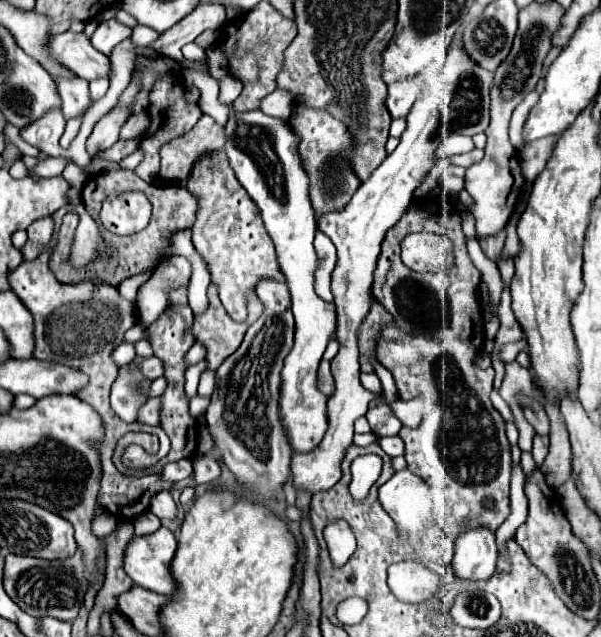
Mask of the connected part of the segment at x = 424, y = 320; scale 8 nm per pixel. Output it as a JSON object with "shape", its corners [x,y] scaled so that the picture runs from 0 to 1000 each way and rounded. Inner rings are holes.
{"shape":[[[694,320],[694,327],[684,323],[684,330],[674,333],[674,339],[644,364],[637,383],[634,383],[634,399],[631,399],[631,411],[627,411],[627,421],[624,421],[624,443],[621,443],[621,465],[627,474],[634,474],[641,480],[641,487],[654,496],[654,509],[647,515],[641,515],[641,521],[634,521],[631,527],[631,537],[627,537],[627,565],[654,587],[657,593],[657,603],[661,603],[661,619],[667,628],[684,628],[684,625],[694,625],[694,622],[704,622],[710,631],[720,634],[720,641],[714,647],[707,647],[704,653],[704,662],[694,669],[694,672],[667,672],[664,684],[671,688],[674,694],[674,719],[677,719],[677,735],[684,741],[691,741],[694,747],[700,747],[724,772],[727,772],[727,785],[724,785],[724,794],[720,794],[720,810],[724,810],[724,819],[717,819],[717,826],[707,832],[707,841],[704,841],[704,857],[700,857],[700,870],[707,876],[717,876],[724,882],[730,882],[734,889],[744,889],[750,885],[754,879],[754,848],[757,841],[780,829],[780,826],[807,826],[814,832],[827,832],[840,813],[847,810],[847,750],[850,750],[850,700],[844,694],[844,681],[840,681],[840,659],[837,653],[820,641],[817,634],[817,612],[820,612],[820,578],[797,578],[790,571],[790,562],[794,556],[804,549],[804,531],[807,531],[807,518],[804,518],[804,490],[800,490],[800,474],[797,474],[797,465],[794,465],[794,452],[800,446],[800,427],[787,418],[780,399],[777,399],[777,389],[774,389],[774,367],[767,361],[767,342],[760,333],[739,333],[734,339],[720,339],[712,336],[710,323],[707,320]],[[687,364],[719,364],[727,369],[737,370],[744,367],[744,374],[754,380],[754,392],[757,392],[757,418],[750,424],[734,424],[727,430],[697,430],[697,427],[687,427],[681,424],[671,408],[667,408],[667,377],[677,370],[677,367],[687,367]]]}

